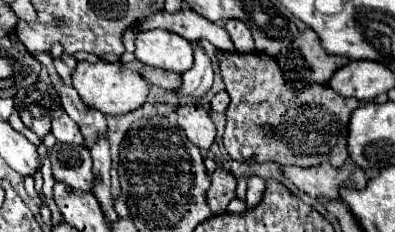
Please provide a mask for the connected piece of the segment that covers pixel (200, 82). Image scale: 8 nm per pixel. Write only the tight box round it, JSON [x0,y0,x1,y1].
[177,46,213,98]

